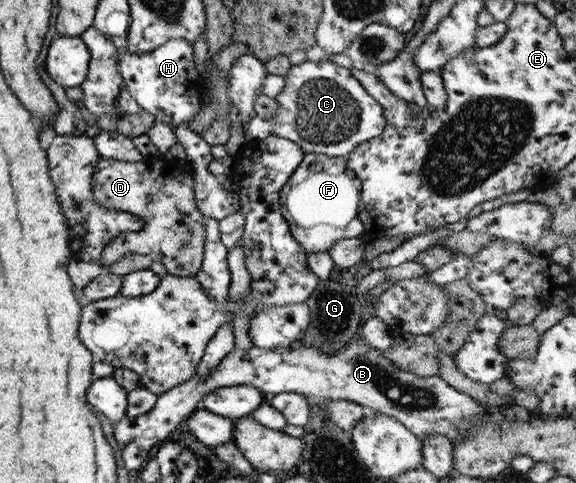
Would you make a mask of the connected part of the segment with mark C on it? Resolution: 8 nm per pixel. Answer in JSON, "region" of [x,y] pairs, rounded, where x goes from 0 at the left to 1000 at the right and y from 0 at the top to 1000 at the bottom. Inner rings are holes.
{"region":[[[568,122],[505,135],[488,188],[474,203],[484,213],[479,234],[467,251],[441,240],[425,259],[427,292],[479,280],[516,296],[528,319],[599,327],[620,300],[656,284],[670,257],[663,219],[630,184],[609,145]]]}

